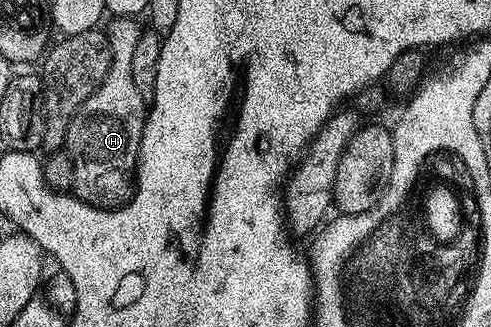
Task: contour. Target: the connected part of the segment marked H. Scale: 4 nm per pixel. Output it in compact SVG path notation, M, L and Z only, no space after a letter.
M115 18L105 28L111 47L111 66L105 82L85 101L71 120L65 152L73 158L73 195L92 208L122 208L135 195L141 134L149 111L148 101L133 83L133 50L141 31L135 18Z

